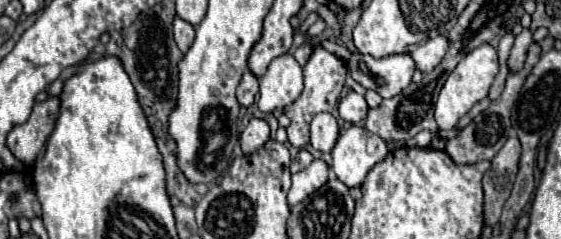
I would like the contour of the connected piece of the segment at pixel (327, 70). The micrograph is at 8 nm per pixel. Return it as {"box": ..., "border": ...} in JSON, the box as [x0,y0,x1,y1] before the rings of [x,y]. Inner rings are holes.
{"box":[284,45,346,149],"border":[[[316,45],[308,63],[304,65],[304,91],[302,95],[288,107],[284,107],[284,113],[290,117],[290,125],[288,125],[288,141],[302,149],[310,143],[310,121],[316,113],[322,111],[332,111],[338,105],[338,97],[340,91],[344,87],[344,79],[346,79],[346,65],[344,61],[340,61],[338,57],[334,57],[332,53],[328,53],[322,45]]]}

